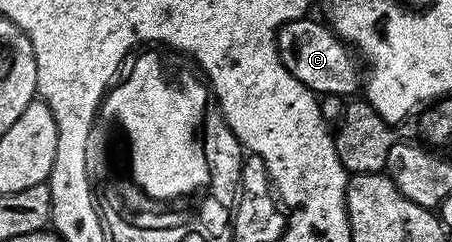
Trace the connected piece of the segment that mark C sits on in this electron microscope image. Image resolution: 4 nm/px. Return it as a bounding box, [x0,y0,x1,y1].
[277,16,363,99]

